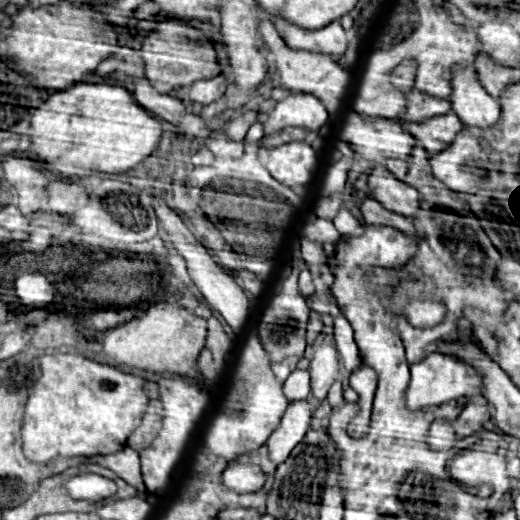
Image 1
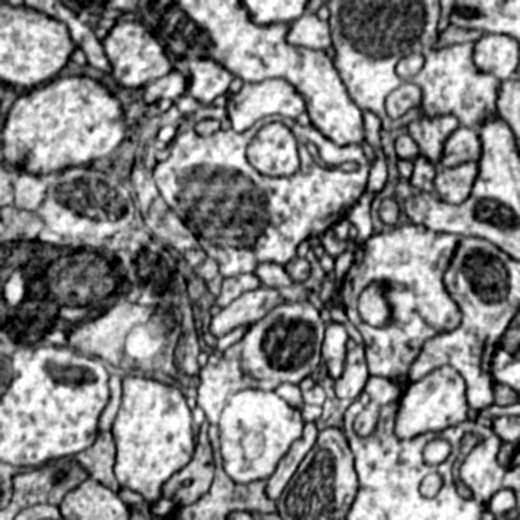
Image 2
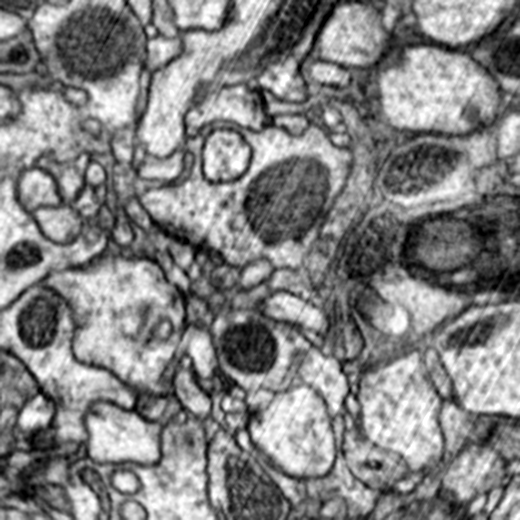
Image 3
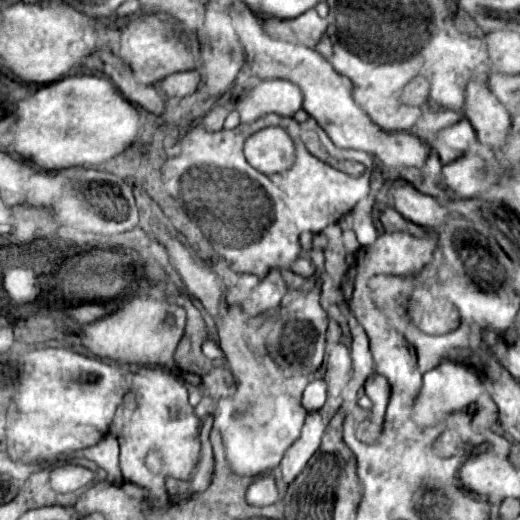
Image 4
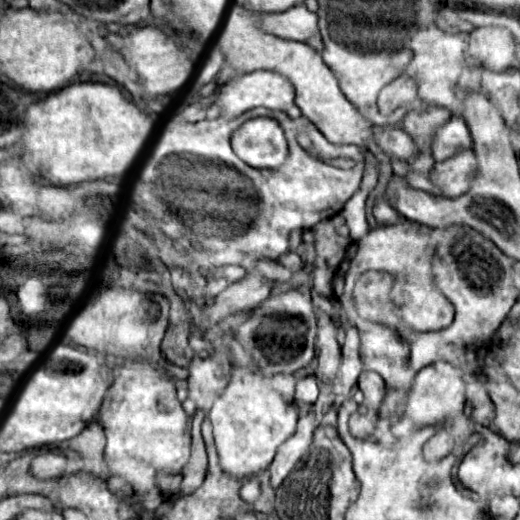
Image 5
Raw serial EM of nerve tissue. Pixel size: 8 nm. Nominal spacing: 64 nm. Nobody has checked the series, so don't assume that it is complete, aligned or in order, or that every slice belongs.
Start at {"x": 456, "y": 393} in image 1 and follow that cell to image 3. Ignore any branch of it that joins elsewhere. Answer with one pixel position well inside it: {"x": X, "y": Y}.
{"x": 116, "y": 437}

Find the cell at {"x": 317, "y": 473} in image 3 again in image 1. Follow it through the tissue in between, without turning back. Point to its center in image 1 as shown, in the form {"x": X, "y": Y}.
{"x": 236, "y": 402}

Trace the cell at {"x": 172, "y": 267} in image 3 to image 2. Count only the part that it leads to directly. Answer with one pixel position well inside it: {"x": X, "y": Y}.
{"x": 342, "y": 267}

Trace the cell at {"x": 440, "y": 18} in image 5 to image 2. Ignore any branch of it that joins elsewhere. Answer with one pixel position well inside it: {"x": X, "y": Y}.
{"x": 451, "y": 36}

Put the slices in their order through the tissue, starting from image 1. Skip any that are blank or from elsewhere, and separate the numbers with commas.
1, 4, 5, 2, 3

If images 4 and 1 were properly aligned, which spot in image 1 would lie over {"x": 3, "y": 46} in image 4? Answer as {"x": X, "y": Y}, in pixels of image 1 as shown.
{"x": 12, "y": 51}

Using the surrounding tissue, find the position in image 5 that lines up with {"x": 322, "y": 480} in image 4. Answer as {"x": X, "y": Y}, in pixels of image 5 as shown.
{"x": 317, "y": 477}

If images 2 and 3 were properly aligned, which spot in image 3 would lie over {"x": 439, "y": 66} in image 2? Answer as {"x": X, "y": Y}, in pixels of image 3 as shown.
{"x": 47, "y": 103}

